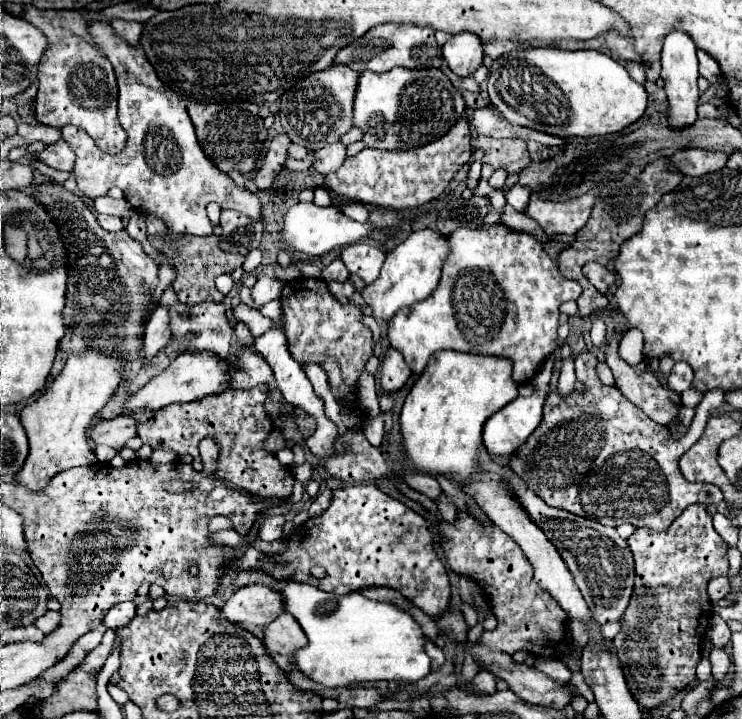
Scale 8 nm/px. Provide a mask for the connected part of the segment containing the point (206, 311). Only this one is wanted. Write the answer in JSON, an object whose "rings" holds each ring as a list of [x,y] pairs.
{"rings":[[[168,286],[168,290],[164,290],[160,304],[168,308],[170,314],[170,326],[172,326],[172,340],[178,342],[186,342],[186,350],[196,354],[200,350],[210,350],[214,354],[218,354],[220,358],[226,358],[230,352],[230,344],[234,338],[234,330],[232,324],[226,318],[226,308],[224,304],[212,304],[212,302],[202,302],[202,304],[184,304],[176,298],[172,286]]]}

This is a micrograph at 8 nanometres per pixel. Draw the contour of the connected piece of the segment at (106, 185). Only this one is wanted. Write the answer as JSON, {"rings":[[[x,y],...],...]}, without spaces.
{"rings":[[[92,22],[88,30],[116,70],[118,118],[122,128],[128,132],[128,142],[122,152],[108,154],[100,150],[84,130],[64,126],[62,138],[76,152],[74,176],[78,190],[96,200],[106,196],[112,186],[118,186],[136,212],[164,220],[164,224],[176,234],[210,236],[214,228],[206,216],[208,202],[216,202],[220,208],[232,208],[260,220],[258,196],[250,190],[238,188],[228,174],[216,170],[216,166],[208,162],[196,140],[186,102],[176,98],[176,94],[156,78],[144,52],[116,38],[112,30],[108,30],[108,24]]]}

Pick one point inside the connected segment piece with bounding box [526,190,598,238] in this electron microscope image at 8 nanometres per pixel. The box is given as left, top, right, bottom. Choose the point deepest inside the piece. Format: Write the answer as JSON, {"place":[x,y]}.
{"place":[568,217]}

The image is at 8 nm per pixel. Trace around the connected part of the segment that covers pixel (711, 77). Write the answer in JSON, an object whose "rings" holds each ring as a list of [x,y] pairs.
{"rings":[[[698,50],[698,62],[700,62],[700,76],[704,76],[710,84],[720,80],[720,66],[710,54],[706,54],[704,50]]]}

